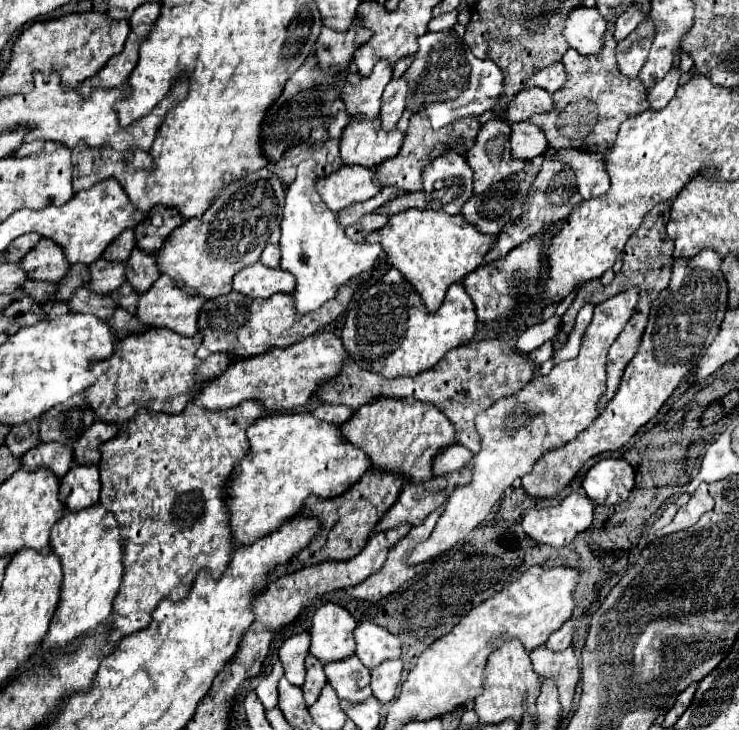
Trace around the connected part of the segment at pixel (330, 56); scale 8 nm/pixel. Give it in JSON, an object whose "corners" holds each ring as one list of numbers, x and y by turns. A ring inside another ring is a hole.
{"corners":[[352,25,346,33,334,33,332,29,322,27,320,37,316,41,318,67,346,73,352,63,354,51,364,43,368,43,368,39,370,39,370,31,358,25]]}

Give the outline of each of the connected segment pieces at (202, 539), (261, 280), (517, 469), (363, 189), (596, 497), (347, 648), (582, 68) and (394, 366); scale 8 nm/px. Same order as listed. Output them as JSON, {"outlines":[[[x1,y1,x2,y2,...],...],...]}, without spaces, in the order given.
{"outlines":[[[242,401,238,407,226,411,208,411,194,403,186,405,186,409,178,415,140,411,126,427,118,431,114,439,100,445,98,471,102,491,98,503,116,517,124,545,124,577,112,605,108,631,110,645,116,645,120,637,148,627,152,621,152,611,162,599,184,601,200,571,210,573,214,579,224,573,226,563,230,563,232,557,232,535,228,527,230,517,224,503,224,485,232,465,250,449,246,437,248,425,262,417,262,413,262,405,254,401]],[[262,263,250,265,234,275,232,291,250,299,268,299,274,293,292,293,294,277,280,269,268,269]],[[628,289,596,305,594,319,582,337,580,355,576,359,558,363,550,375,536,377,536,381,530,381,520,393,498,399,490,409,478,413,476,431,482,447,472,459,472,481,450,495,430,539,414,547,408,557,408,565,420,565,422,561,428,563,446,555,486,519,496,501,516,479,532,471,542,453,576,439,578,433,582,433,598,417,596,403,606,391,606,353,628,323,636,303,638,289]],[[344,165,316,181,316,191,330,211,340,211,348,205,366,201,380,191,374,183,374,169,362,169,360,165]],[[602,459,598,461,584,477,582,487,586,491,586,495,590,497,590,501,594,501,596,505,616,505,628,499,632,487,634,487,634,469,624,461,624,459]],[[322,605,312,619,310,653,322,663,342,661,356,651,354,643,356,619,340,605]],[[608,23,604,33,606,37,602,39,602,51,594,57,580,57,574,49,568,49,568,53,562,59,568,81,564,89,552,95,554,111,534,115,532,119,528,119,544,131,550,147,576,147,586,153,608,155,616,141,616,133,622,121,636,117,638,113,650,107,646,105,646,89,642,87,642,83,638,79,626,79,624,75,620,75,614,57,616,43,608,43,606,47,606,39,612,39,612,33,614,25]],[[390,269,378,283,356,291,342,329,342,343,352,361,382,377,394,379,400,375,414,377,432,369,450,349,466,345,476,333,476,311,470,295,460,283,450,285,442,307,436,313,426,313,426,307,404,281,398,269]]]}

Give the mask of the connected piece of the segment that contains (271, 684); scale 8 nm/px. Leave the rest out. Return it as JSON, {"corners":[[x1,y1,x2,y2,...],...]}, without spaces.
{"corners":[[274,663,272,673,268,677,264,677,260,681,260,685,256,687,256,695,260,697,260,701,262,701,262,705,266,709,272,709,272,707,278,705,278,681,280,681,282,675,284,675,282,665,280,663]]}

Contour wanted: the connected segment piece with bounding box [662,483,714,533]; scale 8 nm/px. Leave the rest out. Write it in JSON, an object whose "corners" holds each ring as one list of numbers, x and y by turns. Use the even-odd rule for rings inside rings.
{"corners":[[702,483,696,491,696,495,676,513,676,517,672,519,670,525,666,525,662,529,662,533,676,533,676,531,684,531,688,527,692,527,704,513,712,511,714,507,714,499,708,493,708,485]]}

